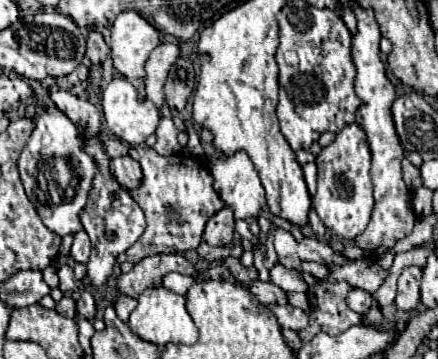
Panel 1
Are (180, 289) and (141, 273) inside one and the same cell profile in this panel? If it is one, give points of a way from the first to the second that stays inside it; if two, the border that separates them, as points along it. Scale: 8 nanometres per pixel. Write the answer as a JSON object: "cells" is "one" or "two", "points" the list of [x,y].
{"cells":"two","points":[[160,286],[161,279],[167,273],[177,272],[182,273],[183,275],[197,277]]}

